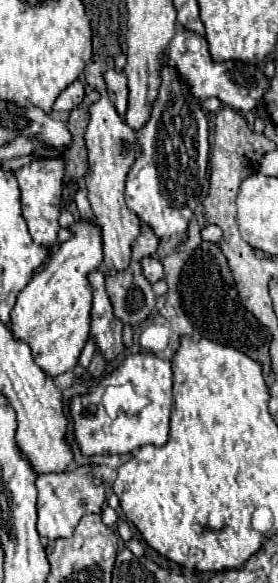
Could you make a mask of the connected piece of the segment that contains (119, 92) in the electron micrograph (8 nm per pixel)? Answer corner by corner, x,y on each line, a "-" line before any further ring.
107,71
105,73
105,83
107,83
107,91
109,91
109,99
113,101
119,117
123,119
127,113
127,97
129,97
129,89
127,89
127,79
123,73
117,71

